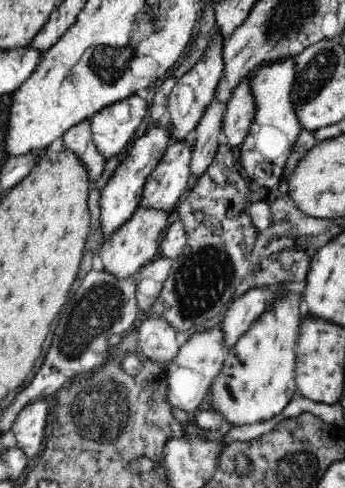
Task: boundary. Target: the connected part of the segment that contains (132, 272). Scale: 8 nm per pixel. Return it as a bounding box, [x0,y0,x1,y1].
[97,206,169,279]

